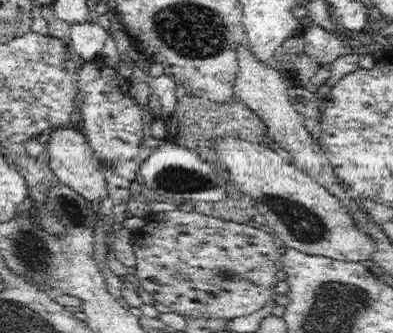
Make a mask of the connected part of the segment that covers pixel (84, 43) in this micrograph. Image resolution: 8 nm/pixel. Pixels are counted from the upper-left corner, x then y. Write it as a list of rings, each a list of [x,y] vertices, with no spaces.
[[[91,19],[70,25],[71,50],[78,53],[85,61],[102,54],[102,48],[109,31],[104,21],[94,22]]]

